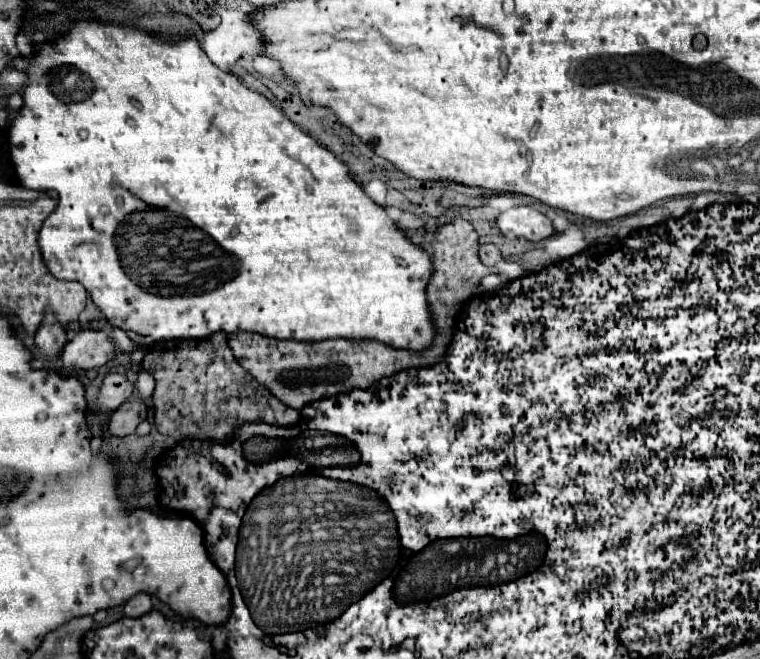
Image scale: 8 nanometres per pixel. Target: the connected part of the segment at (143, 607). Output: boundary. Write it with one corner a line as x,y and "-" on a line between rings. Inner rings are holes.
136,595
124,605
124,615
126,617
140,617
148,611
152,611
152,601
150,601
148,595

